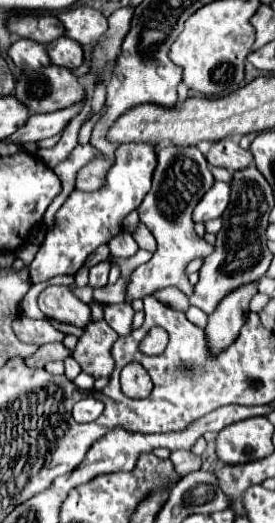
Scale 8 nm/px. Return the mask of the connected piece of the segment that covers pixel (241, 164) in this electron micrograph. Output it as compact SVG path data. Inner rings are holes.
M225 138L211 146L211 150L207 154L207 162L211 166L219 166L219 168L237 172L237 170L249 168L253 164L253 156L249 150L243 150L237 142Z

